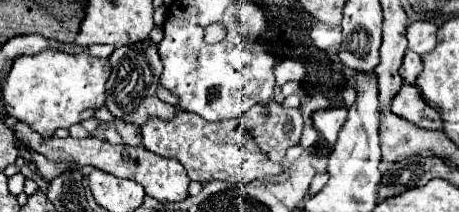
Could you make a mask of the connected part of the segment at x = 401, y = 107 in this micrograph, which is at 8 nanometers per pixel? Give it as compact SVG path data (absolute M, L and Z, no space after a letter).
M402 85L398 95L392 99L390 111L422 129L442 129L442 119L438 111L426 105L416 85Z

